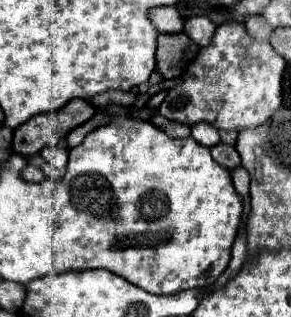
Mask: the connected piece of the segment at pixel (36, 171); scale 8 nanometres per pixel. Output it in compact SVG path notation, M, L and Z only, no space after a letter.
M28 164L24 170L22 170L22 178L28 180L28 182L42 182L44 180L44 172L32 164Z

